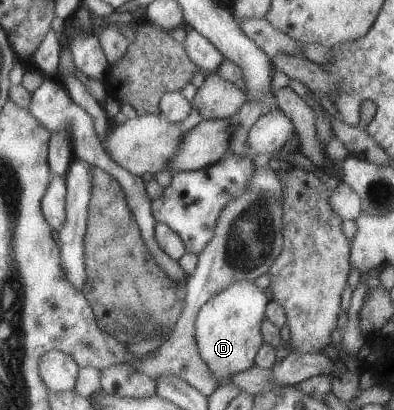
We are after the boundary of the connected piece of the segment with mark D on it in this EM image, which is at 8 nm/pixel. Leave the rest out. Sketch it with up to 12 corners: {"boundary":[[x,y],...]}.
{"boundary":[[239,281],[210,298],[197,348],[219,384],[254,366],[270,298]]}

